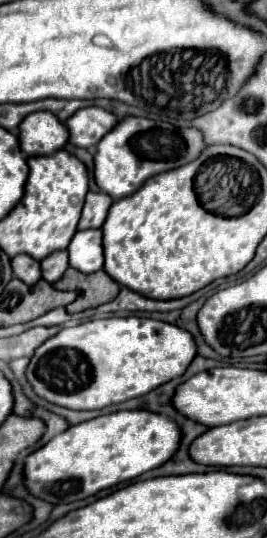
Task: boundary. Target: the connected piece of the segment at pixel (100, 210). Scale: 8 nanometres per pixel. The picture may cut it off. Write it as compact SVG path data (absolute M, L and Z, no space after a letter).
M88 192L86 194L86 204L78 222L78 230L88 230L88 228L100 228L106 220L108 208L112 204L112 198L104 192Z

